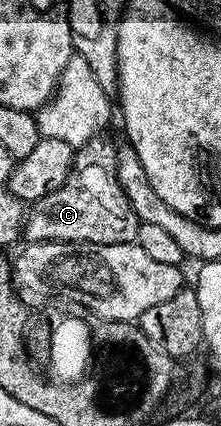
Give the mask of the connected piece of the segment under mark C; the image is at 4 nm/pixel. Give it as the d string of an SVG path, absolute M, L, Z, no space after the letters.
M87 167L81 173L70 171L63 187L32 202L31 208L25 214L24 240L29 243L86 241L92 245L128 245L136 242L139 224L137 216L127 195L119 195L122 197L117 201L99 167Z

